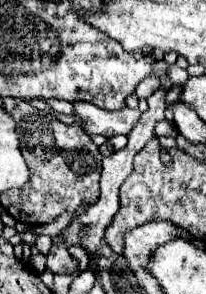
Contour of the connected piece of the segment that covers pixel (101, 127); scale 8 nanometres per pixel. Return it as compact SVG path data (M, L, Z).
M73 103L77 115L83 119L83 129L87 133L97 133L115 137L115 135L129 135L131 129L139 123L141 111L139 109L121 109L121 111L105 111L91 103Z

